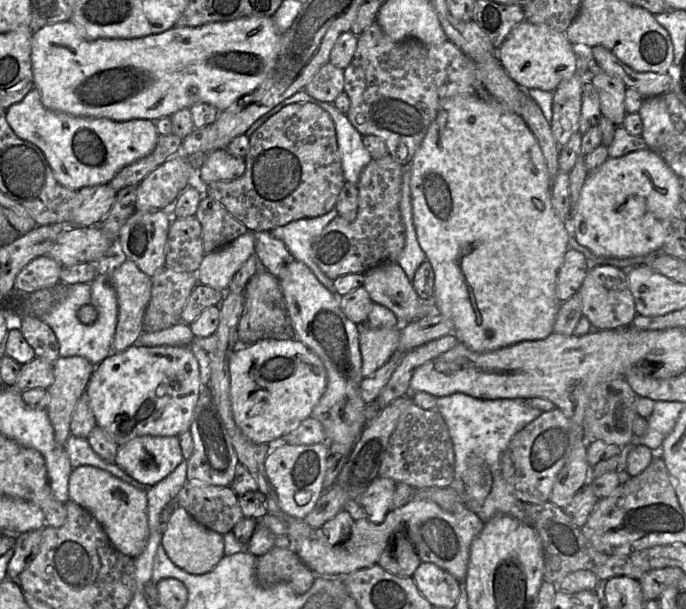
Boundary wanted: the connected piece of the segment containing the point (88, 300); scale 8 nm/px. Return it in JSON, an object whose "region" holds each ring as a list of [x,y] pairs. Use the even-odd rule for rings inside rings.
{"region":[[[103,263],[97,265],[98,275],[91,283],[68,285],[66,298],[40,318],[54,332],[59,345],[59,356],[82,356],[94,366],[114,354],[111,348],[118,318],[117,296],[110,282],[110,270],[113,267],[105,267]],[[87,304],[93,305],[98,312],[98,318],[92,325],[82,324],[77,315],[79,309]]]}

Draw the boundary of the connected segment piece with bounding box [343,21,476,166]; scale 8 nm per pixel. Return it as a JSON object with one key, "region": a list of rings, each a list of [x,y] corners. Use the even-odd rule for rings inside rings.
{"region":[[[374,21],[357,37],[356,51],[344,69],[343,91],[350,100],[346,115],[352,126],[362,136],[375,135],[383,139],[392,158],[405,166],[412,161],[443,101],[457,96],[476,96],[476,68],[450,41],[440,45],[426,45],[415,39],[395,42]]]}

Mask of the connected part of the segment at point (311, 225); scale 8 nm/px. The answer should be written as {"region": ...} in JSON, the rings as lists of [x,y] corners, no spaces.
{"region":[[[333,208],[322,216],[296,220],[282,227],[277,227],[271,230],[270,233],[285,244],[294,259],[304,263],[314,273],[320,283],[340,299],[342,296],[336,292],[335,280],[328,278],[318,267],[314,260],[312,249],[315,239],[338,215],[336,208]]]}

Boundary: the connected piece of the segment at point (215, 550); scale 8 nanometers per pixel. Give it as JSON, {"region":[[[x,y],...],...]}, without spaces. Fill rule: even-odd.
{"region":[[[175,507],[161,543],[171,561],[191,574],[211,571],[224,556],[224,535],[197,522],[183,507]]]}

